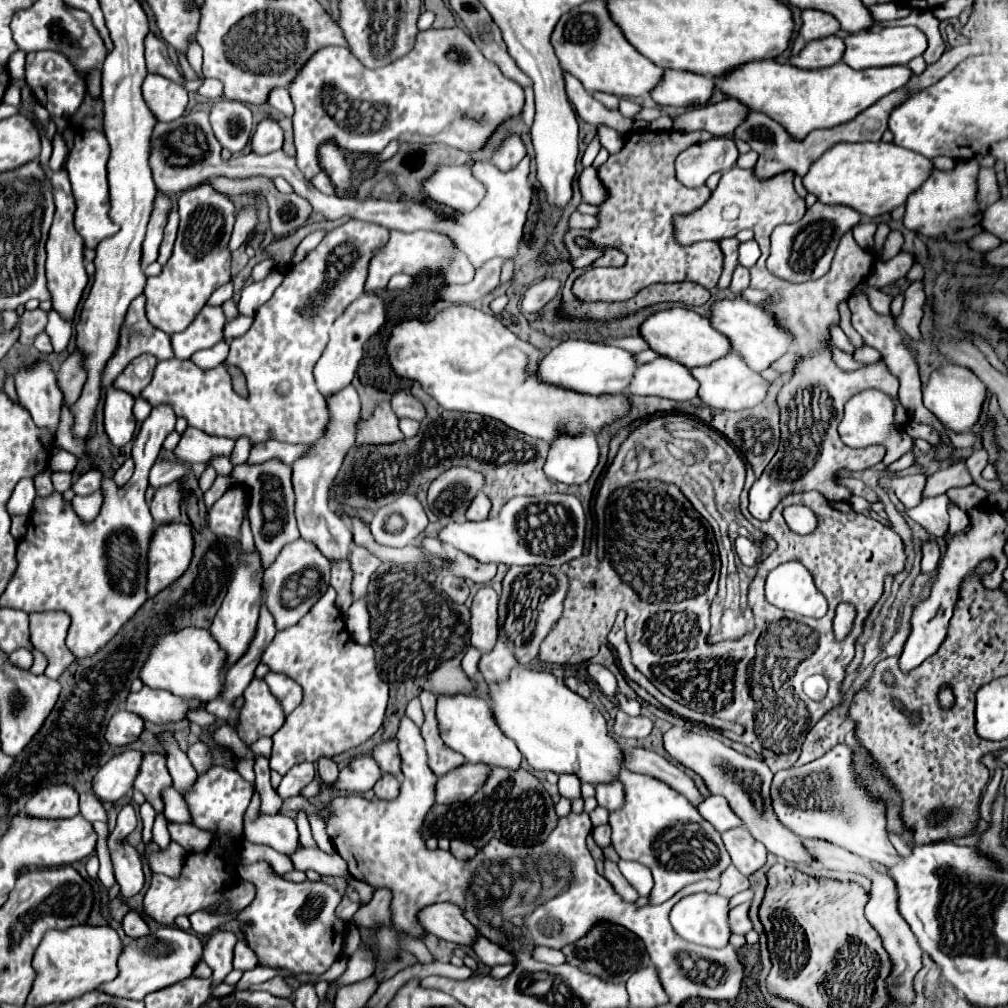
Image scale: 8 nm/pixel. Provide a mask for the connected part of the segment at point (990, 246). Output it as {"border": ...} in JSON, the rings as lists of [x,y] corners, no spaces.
{"border":[[[983,232],[979,234],[977,238],[969,240],[969,246],[973,250],[979,250],[979,252],[985,252],[985,250],[995,250],[997,246],[1001,246],[1001,240],[997,236],[993,236],[991,232]]]}

